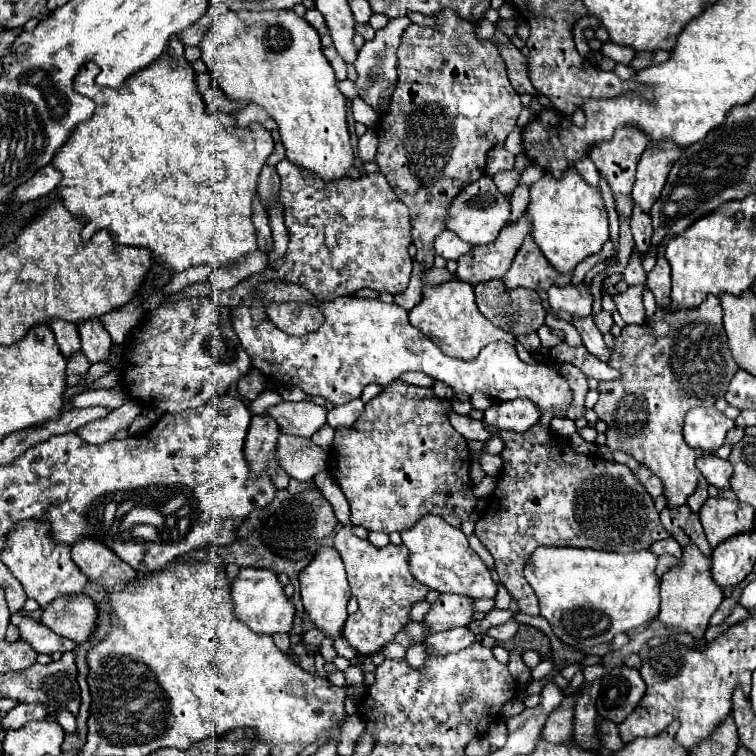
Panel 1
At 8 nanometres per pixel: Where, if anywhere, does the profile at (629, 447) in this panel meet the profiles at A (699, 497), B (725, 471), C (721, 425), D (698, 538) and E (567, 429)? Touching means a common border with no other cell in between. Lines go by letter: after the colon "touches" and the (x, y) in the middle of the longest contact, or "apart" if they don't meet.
A: touches (694, 491)
B: touches (697, 467)
C: touches (683, 426)
D: touches (676, 507)
E: apart

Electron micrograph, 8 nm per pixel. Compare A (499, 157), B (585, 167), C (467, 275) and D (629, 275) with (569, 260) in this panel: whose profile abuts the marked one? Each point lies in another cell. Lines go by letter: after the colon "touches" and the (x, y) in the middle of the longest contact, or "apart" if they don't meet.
A: apart
B: touches (584, 179)
C: touches (528, 222)
D: apart

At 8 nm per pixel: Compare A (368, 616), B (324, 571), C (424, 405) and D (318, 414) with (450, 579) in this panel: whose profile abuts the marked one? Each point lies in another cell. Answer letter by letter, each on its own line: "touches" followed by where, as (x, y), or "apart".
A: touches (409, 568)
B: apart
C: touches (435, 515)
D: apart

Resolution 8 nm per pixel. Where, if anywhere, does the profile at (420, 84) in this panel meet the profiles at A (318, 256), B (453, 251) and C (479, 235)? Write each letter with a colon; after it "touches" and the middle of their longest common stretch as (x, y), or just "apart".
A: touches (403, 203)
B: touches (434, 241)
C: touches (455, 195)

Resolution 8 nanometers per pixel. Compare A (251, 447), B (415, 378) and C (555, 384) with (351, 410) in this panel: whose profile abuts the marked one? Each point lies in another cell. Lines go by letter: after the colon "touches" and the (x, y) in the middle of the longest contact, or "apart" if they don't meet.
A: apart
B: apart
C: touches (346, 402)

